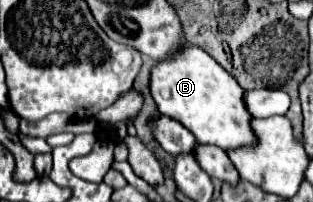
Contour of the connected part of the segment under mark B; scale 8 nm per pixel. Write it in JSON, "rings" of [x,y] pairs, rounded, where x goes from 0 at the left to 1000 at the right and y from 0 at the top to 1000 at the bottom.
{"rings":[[[588,213],[556,282],[511,302],[486,342],[479,450],[511,559],[601,629],[633,708],[690,718],[716,748],[818,718],[805,569],[780,520],[780,441],[652,243]]]}

